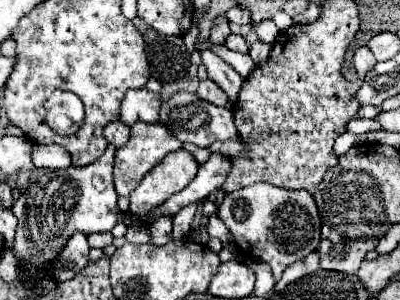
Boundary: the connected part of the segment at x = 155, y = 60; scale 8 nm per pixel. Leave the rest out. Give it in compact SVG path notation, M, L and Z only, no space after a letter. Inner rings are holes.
M135 18L133 24L143 34L151 76L159 82L175 82L185 78L191 60L183 40L151 30L151 26L145 24L141 18Z

